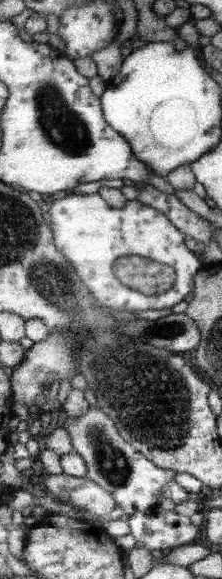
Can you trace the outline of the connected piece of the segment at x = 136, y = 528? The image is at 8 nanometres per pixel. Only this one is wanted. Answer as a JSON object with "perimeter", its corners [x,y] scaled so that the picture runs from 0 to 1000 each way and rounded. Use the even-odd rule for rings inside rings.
{"perimeter":[[[653,879],[599,886],[572,903],[608,934],[653,941],[671,952],[716,948],[752,955],[788,945],[851,941],[887,921],[887,910],[860,907],[851,893],[824,893],[788,883]]]}

